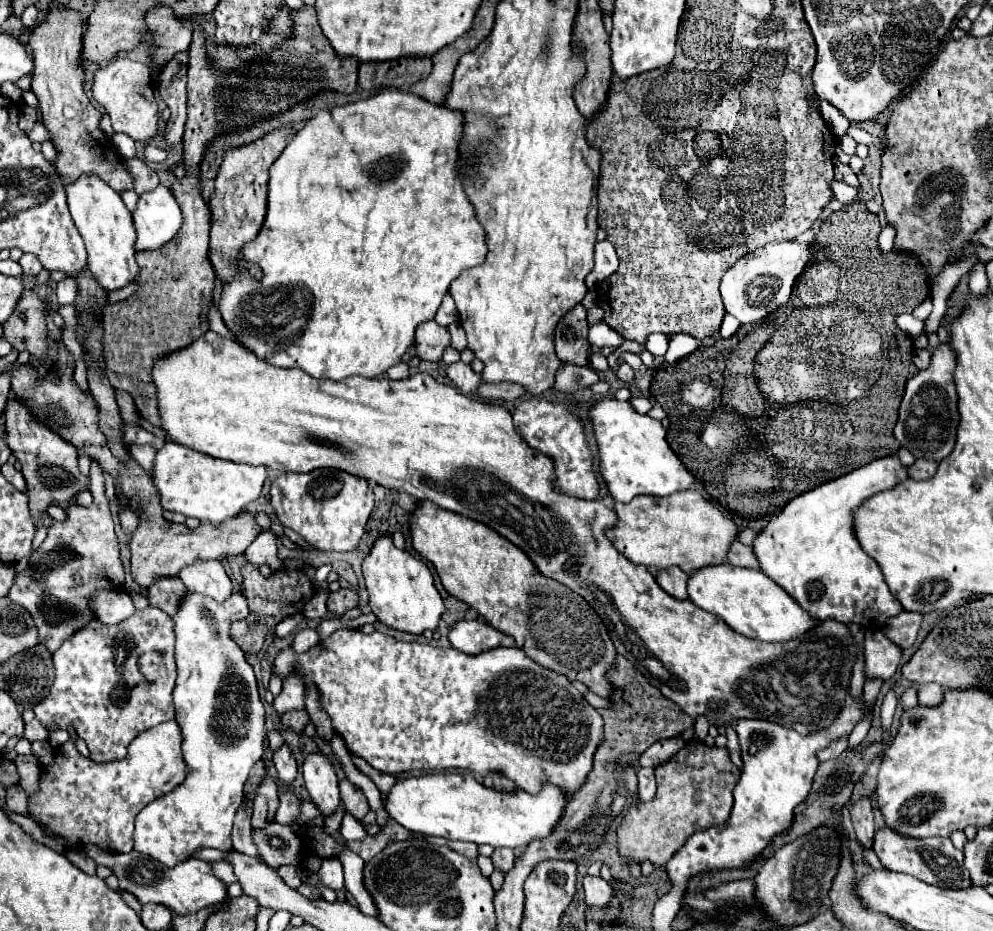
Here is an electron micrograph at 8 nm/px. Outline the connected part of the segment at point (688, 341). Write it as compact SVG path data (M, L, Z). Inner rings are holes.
M674 334L668 342L668 352L664 354L666 362L678 362L680 358L692 354L698 348L698 340L686 334Z

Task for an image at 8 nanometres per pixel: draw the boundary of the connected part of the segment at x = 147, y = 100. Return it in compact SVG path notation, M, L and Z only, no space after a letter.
M112 58L96 70L92 82L92 98L110 114L114 132L128 134L140 142L148 142L156 136L156 126L160 120L148 70L150 68L146 64L134 62L130 58Z

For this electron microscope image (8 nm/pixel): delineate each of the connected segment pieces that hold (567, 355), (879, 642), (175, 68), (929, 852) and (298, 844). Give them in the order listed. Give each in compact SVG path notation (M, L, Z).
M582 304L576 306L576 310L570 310L562 318L562 322L556 326L556 354L566 364L586 366L588 364L588 350L590 342L586 340L588 334L588 322L586 322L586 310Z
M868 630L864 634L864 678L890 680L900 664L900 654L900 648L880 630Z
M188 52L176 54L170 64L160 74L160 90L158 94L170 108L172 116L166 124L164 140L168 148L180 144L186 124L186 70L188 70Z
M884 826L882 830L876 832L874 836L874 846L872 850L878 854L880 862L892 870L892 872L904 872L910 874L922 882L934 884L934 886L944 886L944 888L970 888L972 882L968 878L968 870L964 868L964 854L962 850L956 850L950 838L904 838Z
M270 822L264 830L254 830L252 836L262 860L272 868L298 864L304 858L304 842L288 826Z

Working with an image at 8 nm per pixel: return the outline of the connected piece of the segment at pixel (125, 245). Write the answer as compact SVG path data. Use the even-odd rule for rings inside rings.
M94 174L80 176L76 182L66 186L66 192L72 220L88 250L90 272L106 290L118 290L130 284L138 276L138 264L134 260L136 230L132 224L132 214L124 206L120 194L116 194L116 190L112 190L104 180L96 178Z

